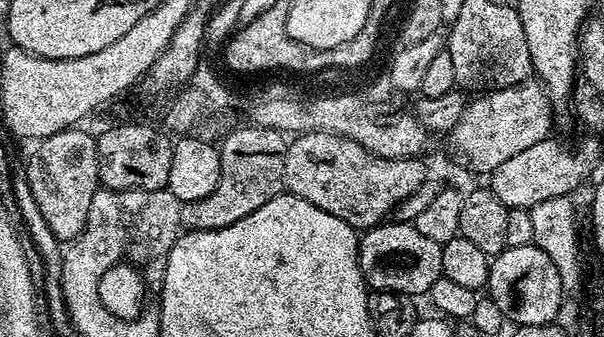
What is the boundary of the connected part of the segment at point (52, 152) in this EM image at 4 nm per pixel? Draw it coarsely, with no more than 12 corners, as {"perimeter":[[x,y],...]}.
{"perimeter":[[39,139],[30,188],[61,244],[80,235],[101,189],[96,139]]}

